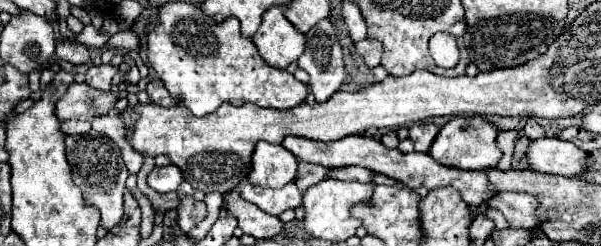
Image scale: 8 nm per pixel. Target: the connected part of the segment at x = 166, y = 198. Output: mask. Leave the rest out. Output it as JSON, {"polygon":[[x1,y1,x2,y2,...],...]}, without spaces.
{"polygon":[[145,159,143,163,145,163,145,165,143,165,141,171,137,173,137,187,139,187,139,191,151,201,155,213,165,213,165,211,169,211,169,209,175,209,175,207,179,205,179,197,177,193,155,193,155,191,147,185,147,173,149,173,155,165,153,165,153,161,151,161,151,165,147,165,147,163,149,163,147,159]]}

